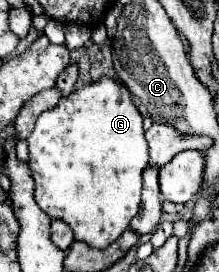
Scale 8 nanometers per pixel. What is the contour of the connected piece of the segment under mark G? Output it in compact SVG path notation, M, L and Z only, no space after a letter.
M101 77L89 85L85 85L83 89L77 89L73 91L71 95L67 97L61 97L59 103L51 109L51 111L45 111L39 119L37 119L37 125L35 125L35 131L29 135L27 139L27 145L29 145L29 167L33 171L33 179L35 179L35 199L39 203L39 207L53 219L63 219L75 233L75 239L77 241L85 241L89 243L91 247L95 249L105 249L107 245L111 245L113 241L117 241L117 237L129 227L129 221L137 215L139 211L139 203L141 203L141 173L143 169L147 167L149 163L149 155L147 155L147 141L143 137L143 117L139 113L139 109L135 107L133 99L131 99L131 93L129 89L117 81L117 79L111 79L111 77Z

